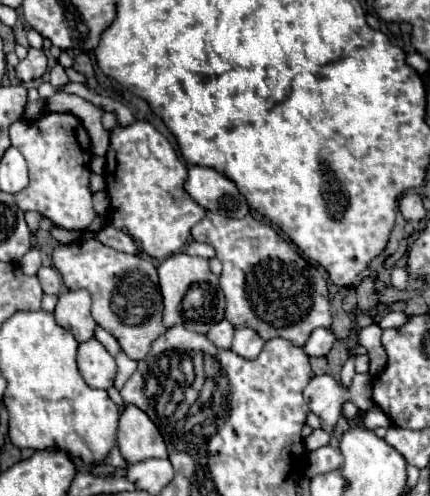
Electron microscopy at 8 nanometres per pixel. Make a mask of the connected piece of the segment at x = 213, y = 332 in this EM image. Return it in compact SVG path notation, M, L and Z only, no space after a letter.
M223 320L223 322L215 324L215 326L209 330L207 338L209 338L217 348L231 348L231 340L233 340L233 326L231 326L227 320Z

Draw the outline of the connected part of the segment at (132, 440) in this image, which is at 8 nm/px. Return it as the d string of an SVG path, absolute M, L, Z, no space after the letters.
M127 406L121 414L117 446L127 464L137 464L147 458L167 458L163 436L137 406Z

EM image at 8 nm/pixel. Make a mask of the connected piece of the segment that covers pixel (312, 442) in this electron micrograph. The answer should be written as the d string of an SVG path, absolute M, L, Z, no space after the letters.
M317 428L317 430L311 432L309 438L305 438L305 450L307 450L307 452L313 452L313 450L317 450L317 448L321 448L321 446L327 446L329 440L331 440L331 436L329 436L325 430Z

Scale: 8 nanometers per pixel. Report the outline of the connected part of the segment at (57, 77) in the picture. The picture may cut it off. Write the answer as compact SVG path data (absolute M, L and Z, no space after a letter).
M57 64L57 66L51 70L51 80L49 80L49 82L53 84L55 90L61 90L61 88L69 82L69 78L67 78L67 74L65 74L65 70L63 70L61 64Z

